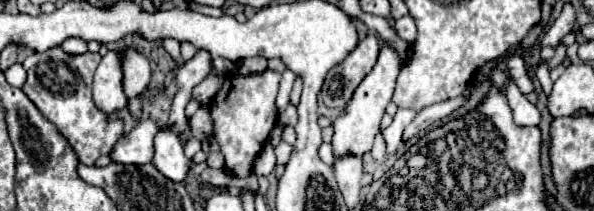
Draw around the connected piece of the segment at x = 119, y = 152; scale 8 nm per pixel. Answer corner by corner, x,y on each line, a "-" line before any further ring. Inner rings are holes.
151,118
139,120
139,124
125,134
113,148
111,158
119,164
149,164
153,160
153,138
163,128

